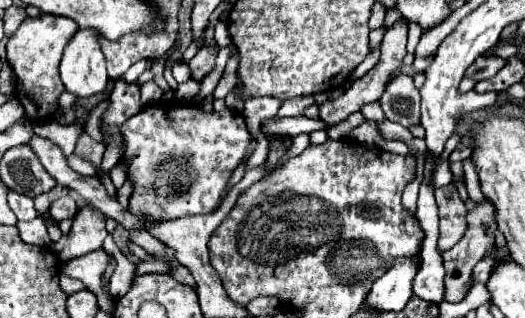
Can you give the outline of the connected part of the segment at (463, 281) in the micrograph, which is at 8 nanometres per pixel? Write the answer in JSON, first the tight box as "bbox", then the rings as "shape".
{"bbox":[442,202,496,302],"shape":[[[482,202],[478,204],[476,210],[468,212],[468,230],[464,234],[464,238],[452,246],[450,250],[446,250],[442,254],[444,258],[444,268],[446,268],[446,278],[444,278],[444,286],[448,288],[466,288],[466,290],[450,290],[444,292],[444,300],[446,302],[462,302],[470,290],[470,276],[472,276],[472,268],[494,250],[494,232],[496,232],[496,220],[494,220],[494,206],[490,202]]]}

